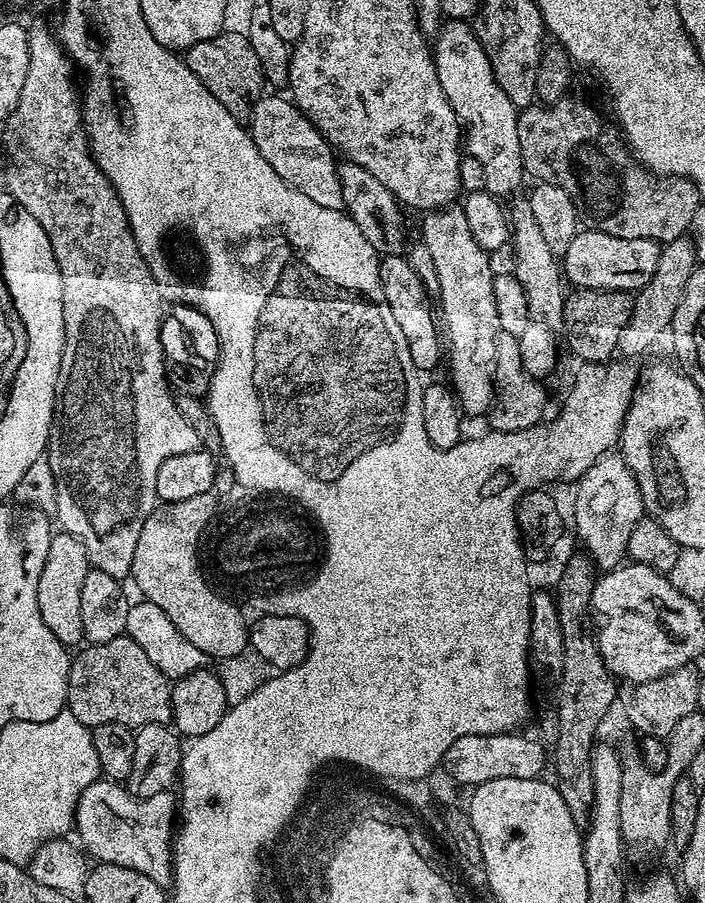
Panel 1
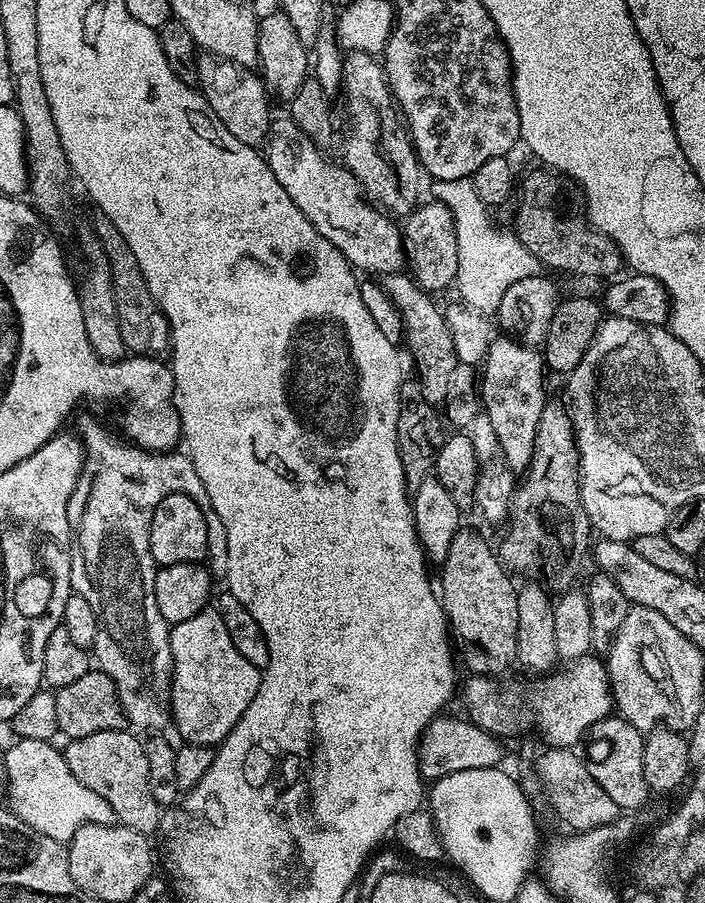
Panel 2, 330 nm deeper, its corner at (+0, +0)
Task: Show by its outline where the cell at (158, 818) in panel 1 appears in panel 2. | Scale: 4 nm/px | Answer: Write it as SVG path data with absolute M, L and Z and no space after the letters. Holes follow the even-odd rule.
M17 739L16 744L8 748L8 753L4 756L4 776L8 779L8 801L7 807L20 820L26 822L38 834L46 834L46 838L54 838L61 842L72 839L77 830L87 824L114 824L117 823L114 810L94 790L82 786L74 774L70 774L70 766L66 766L64 753L55 743L46 740L21 740Z

